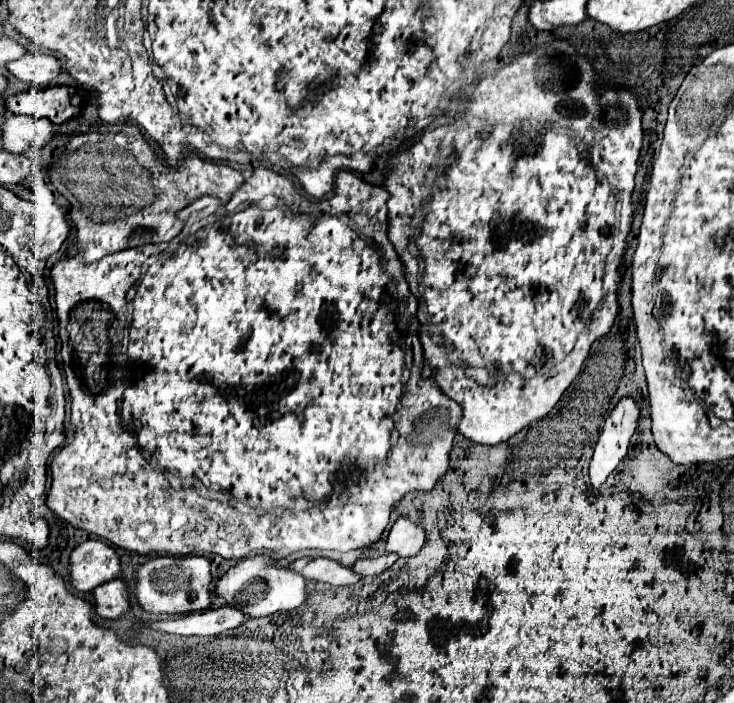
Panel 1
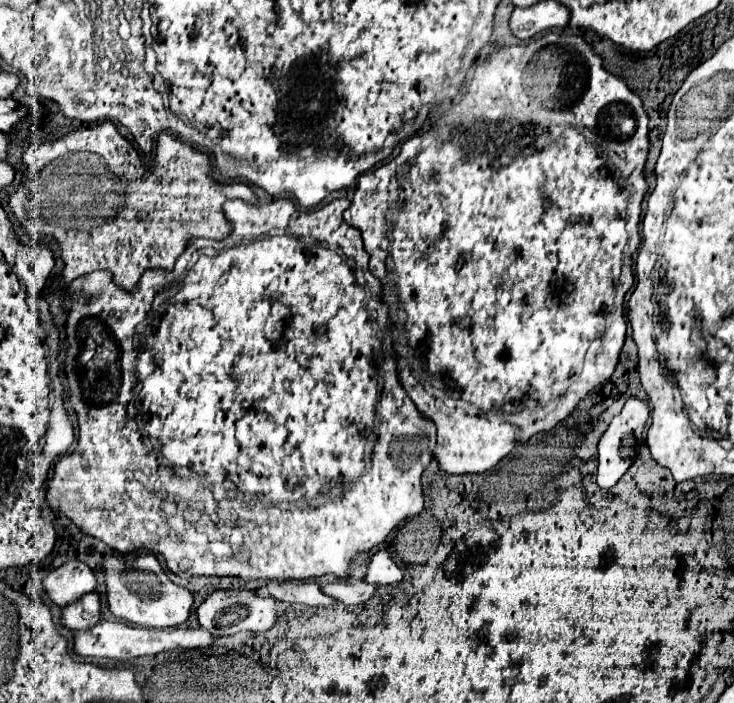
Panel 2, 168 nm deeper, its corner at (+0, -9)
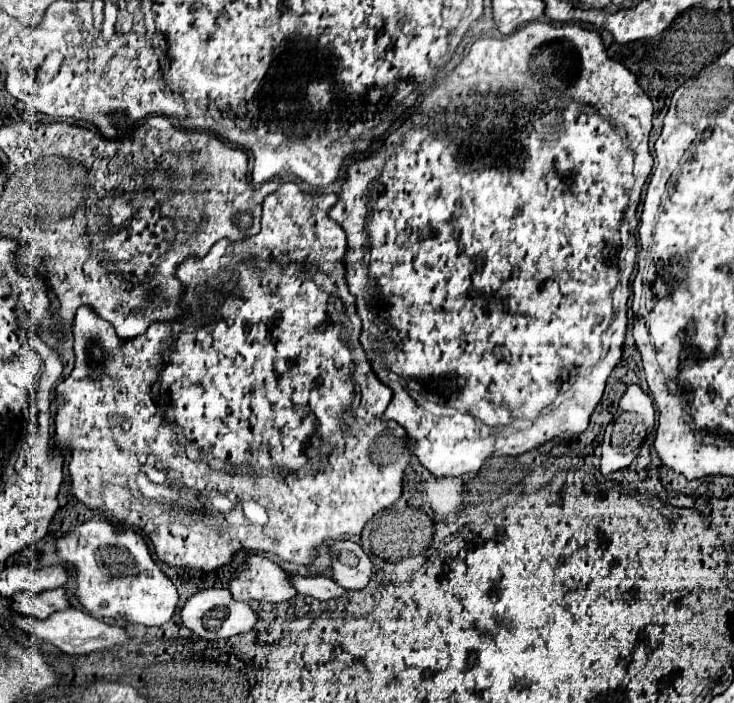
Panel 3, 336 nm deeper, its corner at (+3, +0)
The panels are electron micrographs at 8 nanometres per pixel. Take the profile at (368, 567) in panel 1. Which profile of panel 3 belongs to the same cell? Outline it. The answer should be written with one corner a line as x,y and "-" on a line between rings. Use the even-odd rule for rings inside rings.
292,575
292,583
296,587
298,593
302,595
310,595
314,599
320,601
328,601
328,599
336,599
348,593
348,589
344,589
342,585
338,587
338,583
330,577
322,577
322,575
314,575
314,577
302,577
302,575

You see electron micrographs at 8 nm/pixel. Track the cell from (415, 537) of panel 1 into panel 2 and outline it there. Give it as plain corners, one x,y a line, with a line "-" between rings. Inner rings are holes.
377,550
373,556
369,556
363,582
385,586
385,584
395,584
401,578
403,578
403,570
391,560
391,556
385,550

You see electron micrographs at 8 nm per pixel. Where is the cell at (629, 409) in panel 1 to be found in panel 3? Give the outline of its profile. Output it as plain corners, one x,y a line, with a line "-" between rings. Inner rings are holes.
630,385
626,389
626,393
620,399
618,411
612,419
612,423
608,425
606,433
604,433
604,443
602,443
602,457
600,457
600,471
602,475
608,475
612,471
624,469
628,467
634,457
638,455
638,447
644,441
644,437
648,435
648,429
654,427
654,403
652,397
642,391
638,385

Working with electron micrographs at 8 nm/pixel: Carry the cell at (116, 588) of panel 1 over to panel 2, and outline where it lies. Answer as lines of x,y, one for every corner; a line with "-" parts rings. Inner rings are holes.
89,592
61,610
61,624
69,630
87,630
101,620
99,596

